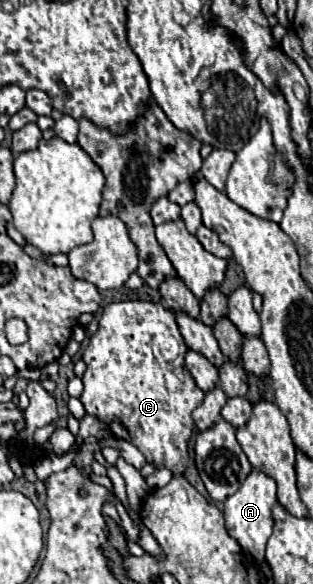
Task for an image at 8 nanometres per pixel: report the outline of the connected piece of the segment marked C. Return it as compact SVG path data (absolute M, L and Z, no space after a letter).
M120 301L106 305L100 317L98 331L90 337L90 345L82 353L86 373L82 375L84 391L80 395L80 401L88 415L98 417L116 439L124 439L138 447L146 461L154 463L156 469L166 467L172 471L172 475L186 473L188 439L194 431L194 421L190 413L204 401L204 391L198 389L188 371L184 373L184 381L174 375L174 367L184 365L186 355L186 347L178 341L182 343L182 335L176 325L176 313L170 313L160 303Z

